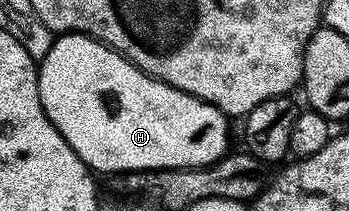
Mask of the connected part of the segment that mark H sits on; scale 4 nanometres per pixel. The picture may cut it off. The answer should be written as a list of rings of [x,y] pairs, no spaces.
[[[66,33],[55,38],[56,42],[48,49],[48,54],[41,60],[38,65],[40,75],[40,102],[46,111],[46,115],[54,123],[54,127],[59,131],[69,147],[74,150],[79,157],[88,164],[88,168],[100,173],[138,173],[150,169],[198,169],[205,165],[213,163],[229,152],[228,145],[228,125],[229,118],[225,117],[219,109],[216,109],[210,103],[199,101],[197,97],[191,97],[189,93],[178,91],[166,83],[156,80],[154,77],[143,73],[140,68],[131,61],[127,61],[121,53],[114,52],[108,45],[101,41],[96,41],[92,37],[85,37],[83,33]]]

